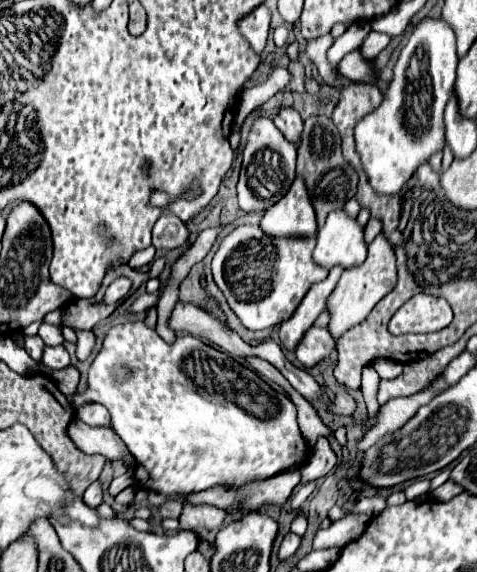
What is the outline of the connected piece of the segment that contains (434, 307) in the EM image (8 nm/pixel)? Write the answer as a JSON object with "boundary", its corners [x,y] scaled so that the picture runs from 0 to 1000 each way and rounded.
{"boundary":[[[866,517],[841,542],[820,556],[816,580],[824,587],[857,580],[916,580],[945,566],[950,545],[929,521],[912,517]]]}

